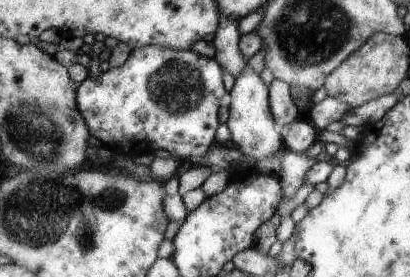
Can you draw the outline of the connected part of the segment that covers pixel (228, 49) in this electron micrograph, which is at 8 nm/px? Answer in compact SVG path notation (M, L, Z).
M224 20L212 41L216 48L214 58L217 59L224 70L228 70L234 76L234 80L240 77L248 66L240 49L241 37L238 20Z

